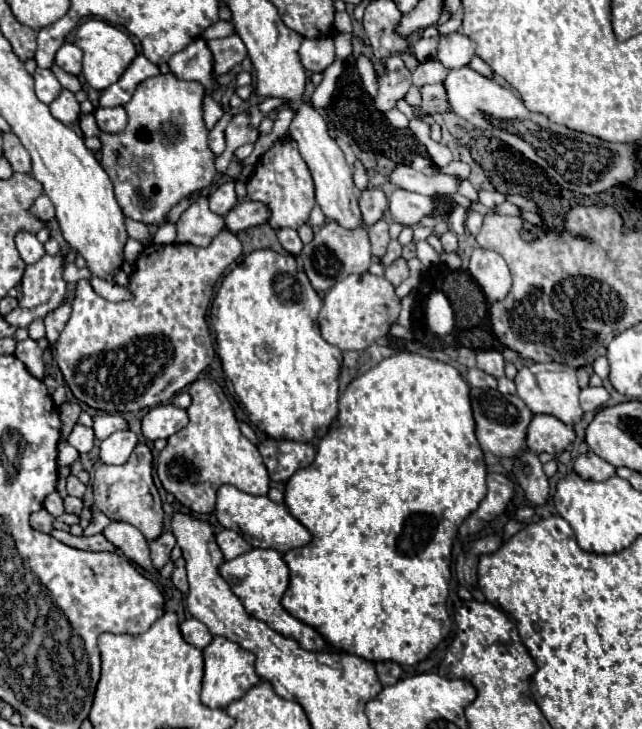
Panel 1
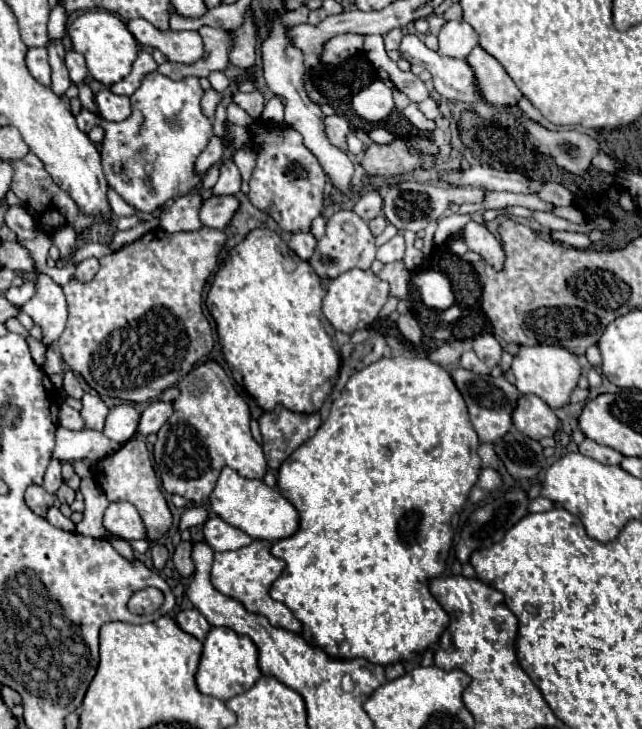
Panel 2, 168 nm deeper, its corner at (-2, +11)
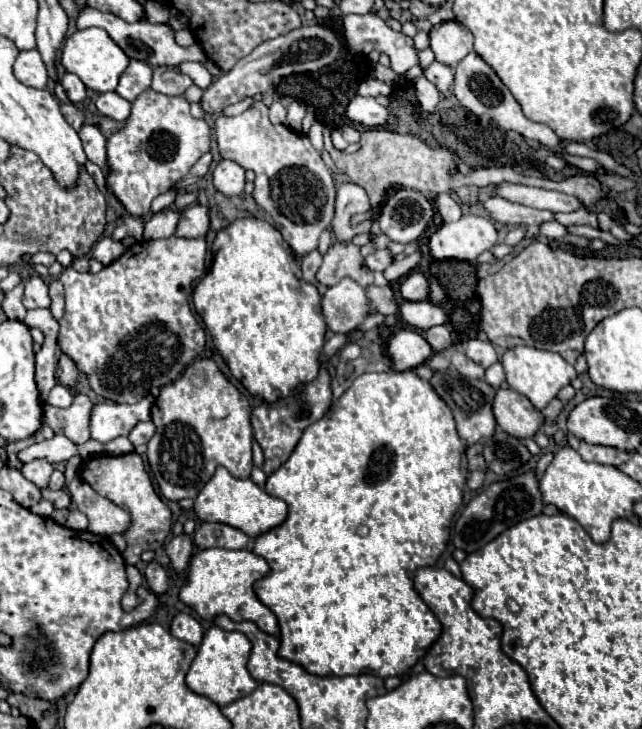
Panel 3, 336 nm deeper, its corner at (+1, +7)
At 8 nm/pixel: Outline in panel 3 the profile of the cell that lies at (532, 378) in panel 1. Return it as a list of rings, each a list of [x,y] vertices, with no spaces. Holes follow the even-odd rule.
[[[516,346],[510,348],[502,354],[500,358],[504,372],[506,372],[506,382],[512,390],[524,394],[538,410],[542,410],[556,394],[560,388],[568,386],[576,378],[574,366],[570,366],[560,354],[556,352],[546,352],[546,350],[536,350],[530,346]]]

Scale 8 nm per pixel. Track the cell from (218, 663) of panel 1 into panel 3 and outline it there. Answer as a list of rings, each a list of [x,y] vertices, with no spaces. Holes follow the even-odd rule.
[[[210,626],[210,630],[204,634],[204,640],[198,648],[196,660],[192,662],[186,674],[186,686],[192,692],[210,698],[220,708],[250,694],[258,686],[258,682],[250,676],[246,668],[250,658],[250,648],[252,644],[242,632],[228,632],[228,630],[222,630],[220,626]]]

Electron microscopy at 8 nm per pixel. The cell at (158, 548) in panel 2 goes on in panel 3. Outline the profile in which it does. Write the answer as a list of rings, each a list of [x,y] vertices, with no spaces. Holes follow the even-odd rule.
[[[150,562],[144,570],[144,576],[146,576],[146,582],[148,582],[148,588],[150,592],[154,594],[164,594],[168,590],[168,578],[166,578],[166,572],[164,568],[158,564],[158,562]]]

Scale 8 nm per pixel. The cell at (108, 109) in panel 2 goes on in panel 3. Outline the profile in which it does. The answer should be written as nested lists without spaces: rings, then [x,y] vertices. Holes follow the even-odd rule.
[[[116,92],[100,94],[96,100],[96,108],[102,116],[116,120],[116,122],[124,122],[130,116],[130,102],[124,100],[122,96],[118,96]]]

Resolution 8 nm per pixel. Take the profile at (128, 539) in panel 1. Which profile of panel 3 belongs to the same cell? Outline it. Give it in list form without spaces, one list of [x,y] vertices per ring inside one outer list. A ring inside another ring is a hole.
[[[76,476],[68,488],[78,510],[88,516],[88,532],[98,536],[112,536],[128,530],[130,514],[124,508],[116,506],[112,500],[98,496],[90,484],[80,480],[80,476]]]

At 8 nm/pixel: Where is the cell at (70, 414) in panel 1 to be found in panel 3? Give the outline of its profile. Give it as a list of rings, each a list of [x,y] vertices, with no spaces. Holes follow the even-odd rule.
[[[62,354],[62,356],[60,356],[60,364],[58,364],[56,374],[58,374],[60,384],[72,388],[72,386],[76,384],[76,378],[78,378],[78,368],[76,368],[76,364],[74,364],[66,354]]]

